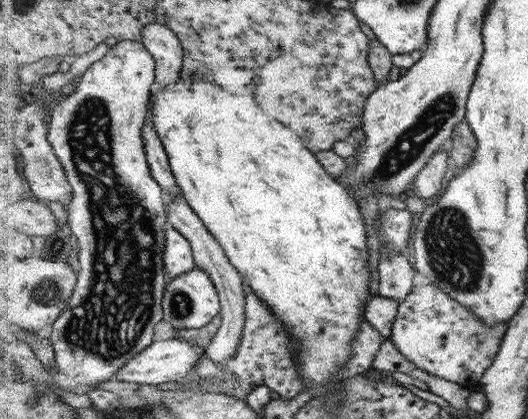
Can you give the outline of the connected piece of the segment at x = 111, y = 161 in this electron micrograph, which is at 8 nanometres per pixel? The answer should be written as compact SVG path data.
M125 40L119 41L104 58L95 62L79 80L77 89L72 95L66 95L66 99L58 99L55 107L50 112L49 109L49 141L55 147L55 153L62 159L66 165L70 182L75 188L75 199L69 203L67 209L69 213L69 225L73 235L77 237L76 242L80 249L80 273L74 296L71 298L70 307L63 312L63 315L54 323L51 343L56 352L55 371L49 370L49 373L55 377L59 387L74 393L89 393L97 389L99 383L113 380L115 376L129 363L135 360L141 353L146 352L155 341L155 327L165 320L166 311L164 309L164 297L166 296L166 287L170 280L168 269L166 268L166 249L168 246L168 228L169 210L168 198L164 192L165 188L155 179L153 169L150 164L150 158L147 154L147 141L144 129L150 117L149 105L151 103L152 93L156 90L158 81L158 61L154 54L145 45L144 41Z

